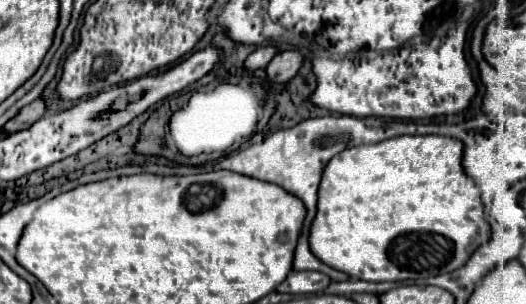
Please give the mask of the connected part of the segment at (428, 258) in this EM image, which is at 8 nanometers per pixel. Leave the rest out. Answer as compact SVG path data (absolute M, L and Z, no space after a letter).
M401 135L401 137L391 137L387 141L375 143L375 145L357 145L351 149L341 151L331 159L331 163L325 165L321 183L319 183L319 193L317 193L317 215L311 223L309 231L309 247L311 253L321 259L325 265L339 269L347 273L349 277L361 279L361 281L405 281L405 279L425 279L431 275L441 275L459 269L461 265L467 263L471 253L485 243L491 237L491 227L483 219L483 203L479 199L479 191L471 179L467 179L463 165L463 143L453 139L453 137L437 137L437 135Z

